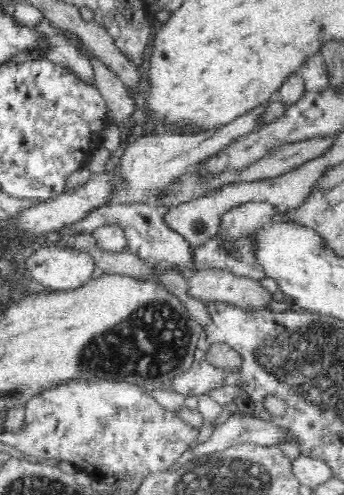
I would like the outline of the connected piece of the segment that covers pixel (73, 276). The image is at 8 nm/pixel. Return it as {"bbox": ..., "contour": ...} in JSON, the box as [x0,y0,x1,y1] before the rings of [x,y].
{"bbox":[23,243,94,291],"contour":[[[46,243],[23,262],[33,281],[53,291],[80,287],[93,274],[94,265],[87,252],[59,243]]]}

